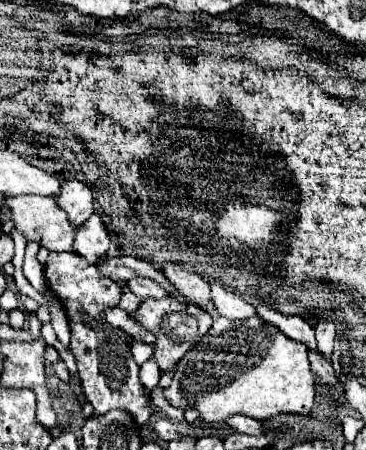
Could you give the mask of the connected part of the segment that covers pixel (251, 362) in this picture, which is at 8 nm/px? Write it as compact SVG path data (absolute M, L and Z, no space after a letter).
M216 317L210 331L180 361L172 385L164 397L176 409L196 409L208 425L226 423L234 415L268 419L280 413L308 415L314 405L314 373L308 363L308 347L292 341L260 317L228 321Z

